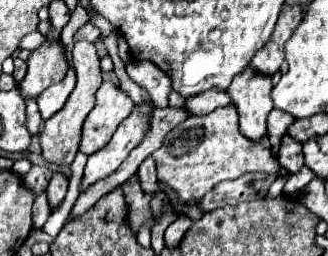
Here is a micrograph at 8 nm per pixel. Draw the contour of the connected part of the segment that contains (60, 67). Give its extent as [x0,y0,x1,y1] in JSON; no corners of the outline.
[21,43,67,99]

